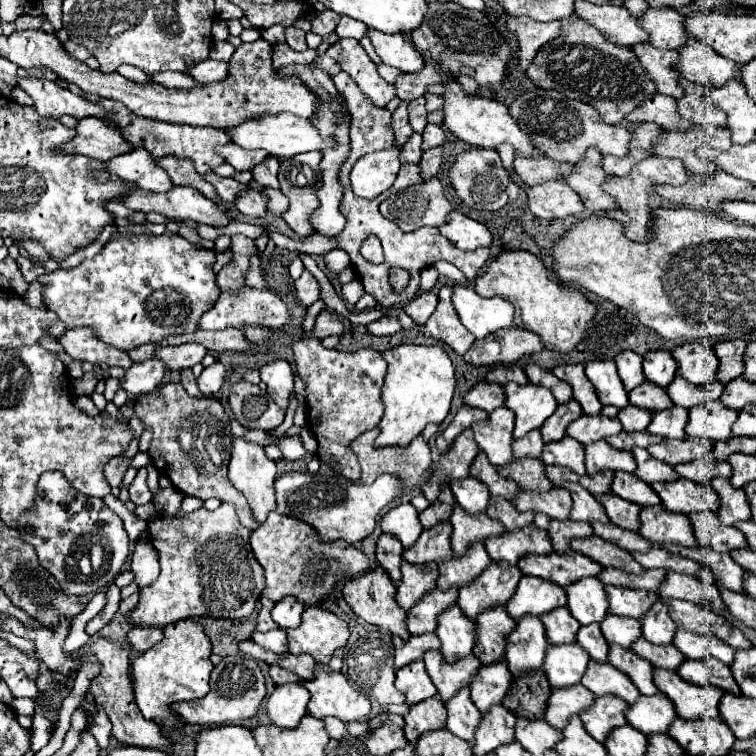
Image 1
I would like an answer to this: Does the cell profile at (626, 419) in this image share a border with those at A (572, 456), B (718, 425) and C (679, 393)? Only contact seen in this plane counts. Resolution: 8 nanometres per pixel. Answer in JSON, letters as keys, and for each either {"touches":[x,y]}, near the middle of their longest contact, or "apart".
{"A":"apart","B":"apart","C":"apart"}

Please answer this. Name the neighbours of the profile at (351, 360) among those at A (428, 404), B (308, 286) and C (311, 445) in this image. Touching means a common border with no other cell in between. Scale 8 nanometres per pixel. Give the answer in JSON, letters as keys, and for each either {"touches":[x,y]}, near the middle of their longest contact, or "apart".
{"A":{"touches":[381,387]},"B":"apart","C":{"touches":[315,438]}}

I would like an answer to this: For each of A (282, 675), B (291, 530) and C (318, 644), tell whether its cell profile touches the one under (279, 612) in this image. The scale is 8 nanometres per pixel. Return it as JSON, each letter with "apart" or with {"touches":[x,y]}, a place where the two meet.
{"A":"apart","B":{"touches":[292,597]},"C":{"touches":[300,620]}}

